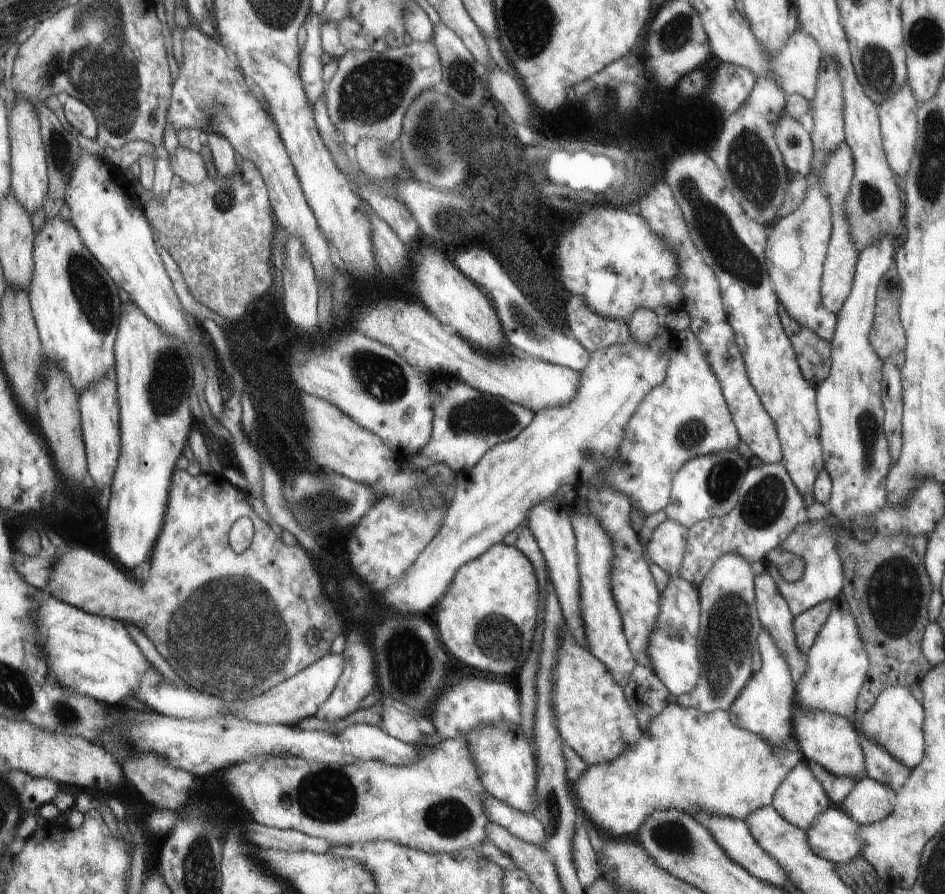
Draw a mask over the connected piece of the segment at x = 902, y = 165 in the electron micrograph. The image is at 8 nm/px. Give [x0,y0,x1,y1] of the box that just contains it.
[879,86,917,178]

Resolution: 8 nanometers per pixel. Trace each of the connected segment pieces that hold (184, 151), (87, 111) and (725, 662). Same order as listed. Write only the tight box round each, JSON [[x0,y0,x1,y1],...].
[[169,142,207,184],[65,94,101,140],[675,554,761,714]]

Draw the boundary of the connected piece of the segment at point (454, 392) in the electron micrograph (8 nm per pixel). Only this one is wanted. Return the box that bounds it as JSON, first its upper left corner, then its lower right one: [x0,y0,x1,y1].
[399,382,535,472]

